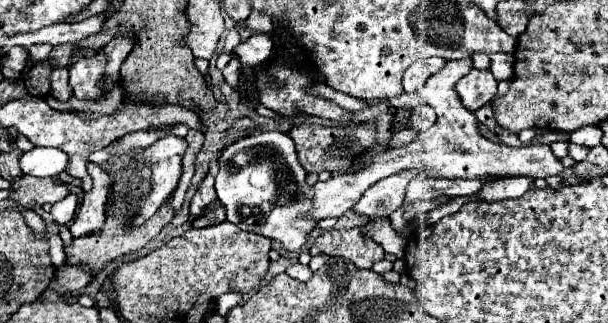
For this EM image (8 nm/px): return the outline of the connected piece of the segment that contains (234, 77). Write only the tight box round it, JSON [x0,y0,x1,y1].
[223,54,239,90]

